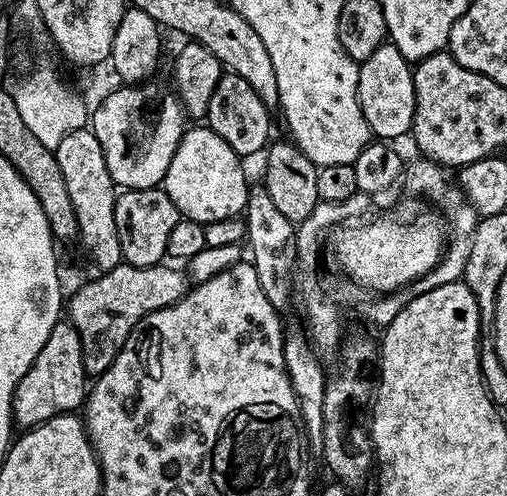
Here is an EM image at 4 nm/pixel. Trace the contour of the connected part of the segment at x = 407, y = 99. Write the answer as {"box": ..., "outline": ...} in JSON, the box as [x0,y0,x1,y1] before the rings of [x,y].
{"box":[358,42,416,140],"outline":[[[383,42],[380,48],[376,48],[376,52],[372,52],[372,56],[368,56],[368,60],[359,65],[358,103],[375,139],[391,140],[413,131],[416,108],[414,71],[411,63],[406,62],[404,56],[400,56],[393,42]]]}

